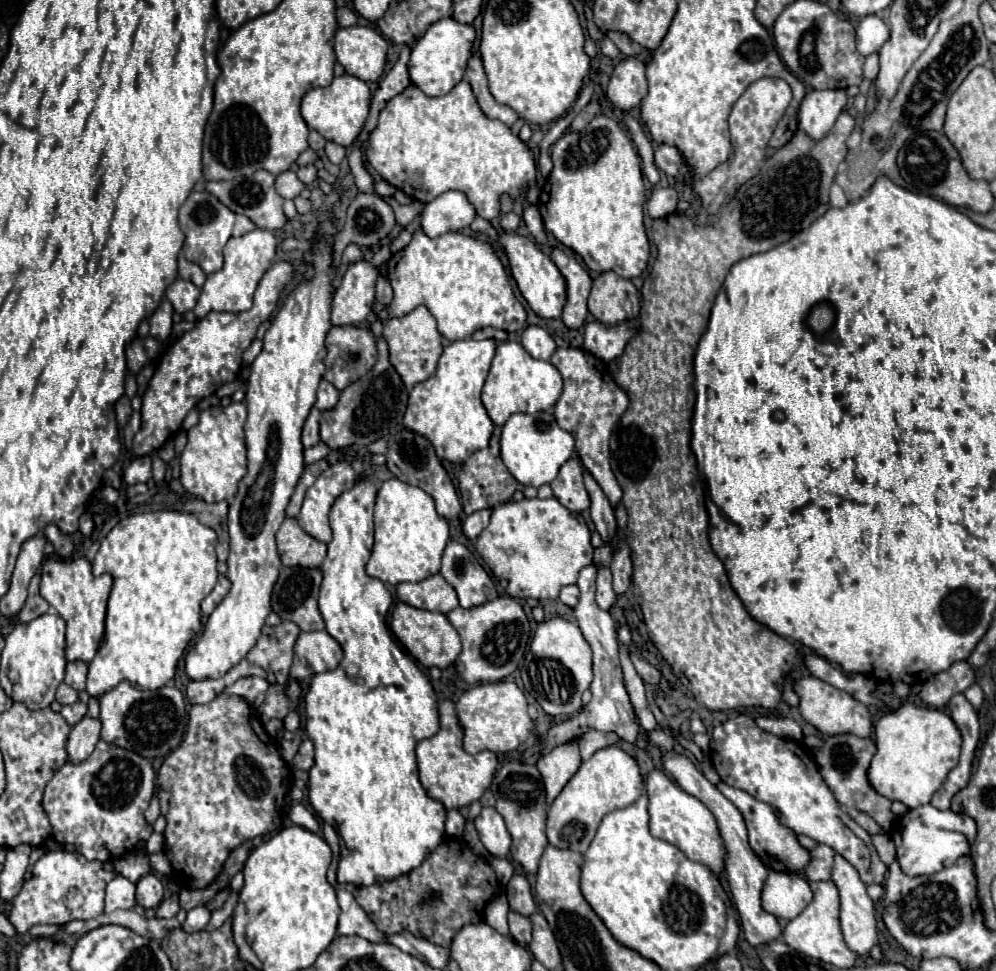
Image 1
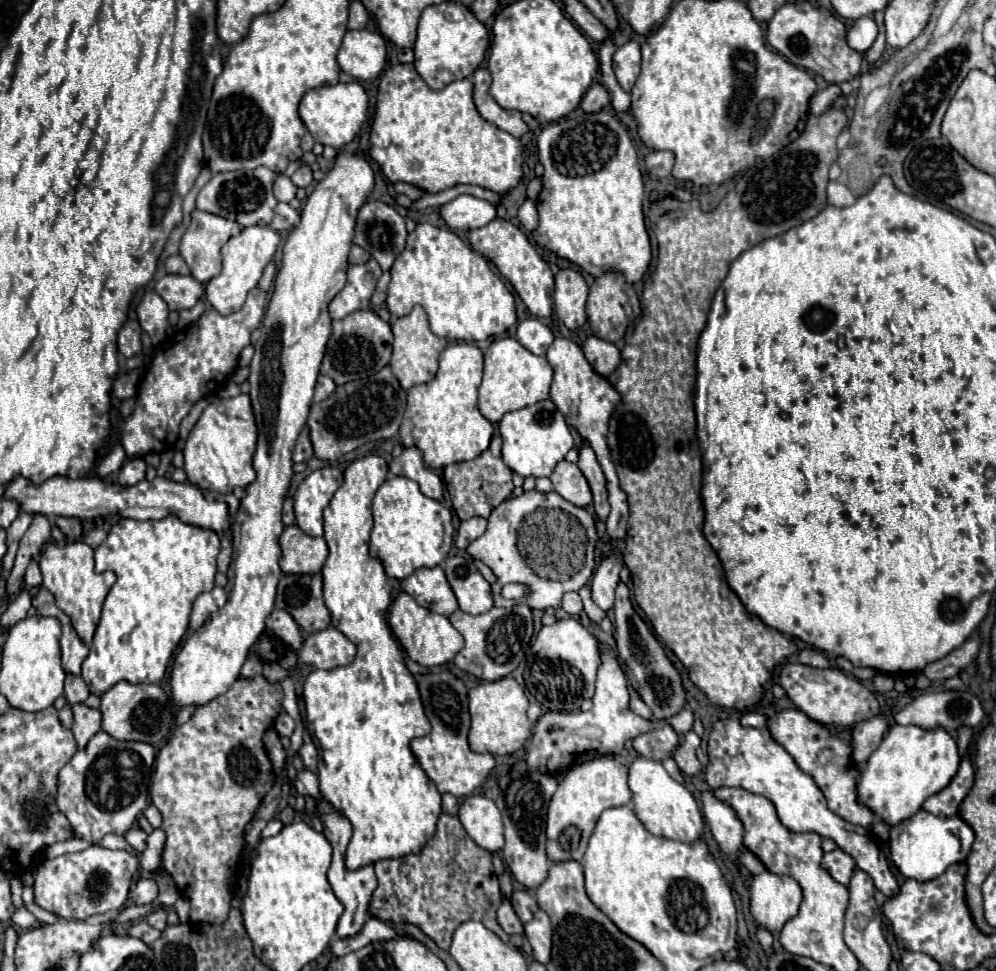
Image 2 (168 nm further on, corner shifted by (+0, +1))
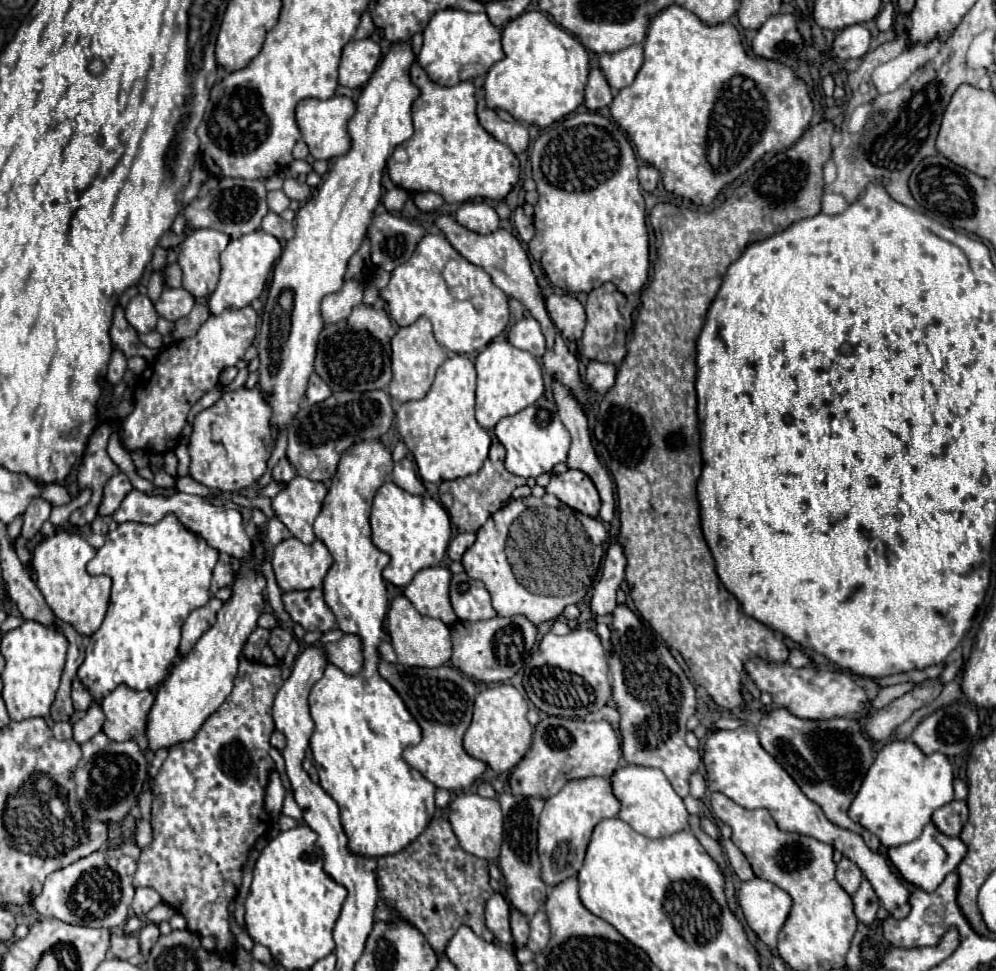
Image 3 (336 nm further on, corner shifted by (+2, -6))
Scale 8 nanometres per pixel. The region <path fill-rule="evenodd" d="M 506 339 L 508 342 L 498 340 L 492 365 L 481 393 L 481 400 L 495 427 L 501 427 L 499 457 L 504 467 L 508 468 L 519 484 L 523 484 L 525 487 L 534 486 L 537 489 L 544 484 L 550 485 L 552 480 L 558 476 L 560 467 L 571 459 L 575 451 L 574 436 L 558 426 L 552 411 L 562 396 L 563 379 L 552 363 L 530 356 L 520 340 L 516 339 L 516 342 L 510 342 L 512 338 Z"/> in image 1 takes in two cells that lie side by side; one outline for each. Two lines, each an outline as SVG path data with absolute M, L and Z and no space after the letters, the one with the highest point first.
M512 338L506 339L508 342L498 340L481 393L484 408L488 411L488 416L495 427L503 427L508 418L515 413L535 414L535 412L552 410L563 392L562 376L552 363L530 356L520 340L510 342Z
M552 410L535 414L515 413L501 427L499 457L516 481L525 487L537 489L544 484L550 485L574 451L574 436L558 426Z

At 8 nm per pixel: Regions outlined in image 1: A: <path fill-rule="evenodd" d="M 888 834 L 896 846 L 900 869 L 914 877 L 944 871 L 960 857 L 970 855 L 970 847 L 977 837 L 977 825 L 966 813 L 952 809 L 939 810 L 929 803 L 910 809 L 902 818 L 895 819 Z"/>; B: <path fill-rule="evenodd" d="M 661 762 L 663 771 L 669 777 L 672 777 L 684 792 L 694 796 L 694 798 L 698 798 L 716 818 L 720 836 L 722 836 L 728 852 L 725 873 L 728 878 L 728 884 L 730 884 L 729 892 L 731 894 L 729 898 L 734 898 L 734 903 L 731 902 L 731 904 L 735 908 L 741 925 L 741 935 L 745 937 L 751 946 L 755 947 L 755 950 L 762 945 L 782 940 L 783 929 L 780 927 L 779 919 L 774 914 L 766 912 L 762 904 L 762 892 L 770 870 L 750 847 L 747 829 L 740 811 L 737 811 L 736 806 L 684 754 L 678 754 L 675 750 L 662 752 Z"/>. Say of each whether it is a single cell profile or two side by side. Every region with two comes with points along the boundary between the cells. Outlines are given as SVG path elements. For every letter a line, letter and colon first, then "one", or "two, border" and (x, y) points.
A: one
B: one

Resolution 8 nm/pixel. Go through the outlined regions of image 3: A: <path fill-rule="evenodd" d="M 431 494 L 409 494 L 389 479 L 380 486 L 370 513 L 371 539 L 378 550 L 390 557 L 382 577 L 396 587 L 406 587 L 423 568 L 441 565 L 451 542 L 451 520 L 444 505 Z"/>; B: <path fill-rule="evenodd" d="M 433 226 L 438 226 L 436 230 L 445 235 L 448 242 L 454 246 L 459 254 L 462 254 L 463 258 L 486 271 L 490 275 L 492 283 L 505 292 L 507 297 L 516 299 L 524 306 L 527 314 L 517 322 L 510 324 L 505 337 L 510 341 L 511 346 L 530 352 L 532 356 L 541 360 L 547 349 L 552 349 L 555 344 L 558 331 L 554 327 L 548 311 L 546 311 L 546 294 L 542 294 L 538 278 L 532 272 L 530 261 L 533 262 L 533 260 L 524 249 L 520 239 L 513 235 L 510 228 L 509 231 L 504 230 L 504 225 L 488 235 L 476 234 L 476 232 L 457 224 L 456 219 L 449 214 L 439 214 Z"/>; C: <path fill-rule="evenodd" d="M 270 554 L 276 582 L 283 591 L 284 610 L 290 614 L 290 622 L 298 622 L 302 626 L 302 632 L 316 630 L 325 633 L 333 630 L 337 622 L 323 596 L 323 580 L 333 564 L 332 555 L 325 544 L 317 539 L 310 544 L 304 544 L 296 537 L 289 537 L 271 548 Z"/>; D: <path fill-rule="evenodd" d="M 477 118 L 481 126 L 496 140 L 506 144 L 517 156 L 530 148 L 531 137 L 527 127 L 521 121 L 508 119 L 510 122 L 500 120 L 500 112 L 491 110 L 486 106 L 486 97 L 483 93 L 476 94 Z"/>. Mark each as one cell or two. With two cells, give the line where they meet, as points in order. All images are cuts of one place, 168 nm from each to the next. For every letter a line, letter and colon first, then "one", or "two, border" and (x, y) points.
A: one
B: two, border (527, 314), (539, 325), (547, 348)
C: two, border (322, 589), (320, 587), (310, 587), (308, 589), (291, 589), (283, 592)
D: one

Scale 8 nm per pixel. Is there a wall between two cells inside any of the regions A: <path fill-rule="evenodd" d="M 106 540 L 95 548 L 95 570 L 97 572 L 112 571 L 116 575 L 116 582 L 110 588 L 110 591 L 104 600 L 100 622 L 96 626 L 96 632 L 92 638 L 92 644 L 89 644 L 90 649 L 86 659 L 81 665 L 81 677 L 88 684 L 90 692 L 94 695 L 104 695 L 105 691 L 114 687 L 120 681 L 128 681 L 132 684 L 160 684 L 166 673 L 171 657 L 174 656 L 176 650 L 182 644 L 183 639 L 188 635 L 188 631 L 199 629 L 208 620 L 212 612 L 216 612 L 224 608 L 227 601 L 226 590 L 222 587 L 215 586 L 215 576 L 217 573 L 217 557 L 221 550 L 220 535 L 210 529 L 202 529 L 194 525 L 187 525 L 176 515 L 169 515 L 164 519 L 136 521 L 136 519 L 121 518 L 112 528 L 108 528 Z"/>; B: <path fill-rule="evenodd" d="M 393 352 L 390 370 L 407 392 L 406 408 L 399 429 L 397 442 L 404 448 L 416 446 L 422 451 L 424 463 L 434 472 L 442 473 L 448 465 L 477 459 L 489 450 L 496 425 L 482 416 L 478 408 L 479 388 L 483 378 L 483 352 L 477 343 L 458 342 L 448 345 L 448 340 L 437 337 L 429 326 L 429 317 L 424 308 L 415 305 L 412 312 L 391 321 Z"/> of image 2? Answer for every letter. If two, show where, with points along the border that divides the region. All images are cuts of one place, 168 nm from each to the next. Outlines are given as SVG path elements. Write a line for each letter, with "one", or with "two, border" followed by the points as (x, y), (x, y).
A: two, border (214, 586), (202, 592), (193, 601), (188, 615), (189, 630)
B: two, border (449, 346), (439, 355), (437, 371), (433, 377), (428, 382), (412, 386), (407, 392)

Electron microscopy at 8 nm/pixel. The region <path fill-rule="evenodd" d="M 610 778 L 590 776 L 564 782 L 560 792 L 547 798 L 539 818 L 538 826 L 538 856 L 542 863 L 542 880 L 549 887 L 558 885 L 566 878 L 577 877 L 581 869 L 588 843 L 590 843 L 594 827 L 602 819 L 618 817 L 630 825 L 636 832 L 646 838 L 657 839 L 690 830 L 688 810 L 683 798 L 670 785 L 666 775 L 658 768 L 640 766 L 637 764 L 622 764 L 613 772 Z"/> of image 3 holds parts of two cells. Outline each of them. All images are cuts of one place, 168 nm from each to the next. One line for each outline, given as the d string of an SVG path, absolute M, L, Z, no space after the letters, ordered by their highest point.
M622 764L610 776L615 797L621 804L618 818L646 838L657 839L690 830L688 810L683 798L670 785L666 775L658 768L637 764Z
M598 776L564 782L558 794L547 798L539 818L537 847L543 882L551 888L566 878L577 877L594 827L602 819L617 817L620 808L611 780Z

